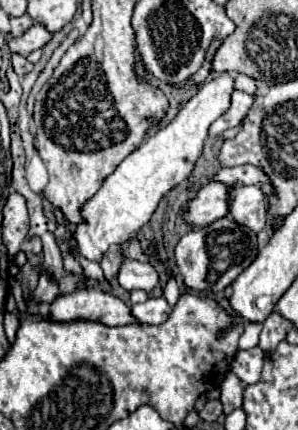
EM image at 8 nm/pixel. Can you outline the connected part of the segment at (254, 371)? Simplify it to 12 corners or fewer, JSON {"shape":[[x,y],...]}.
{"shape":[[259,347],[239,349],[231,373],[243,385],[261,377],[265,353]]}

